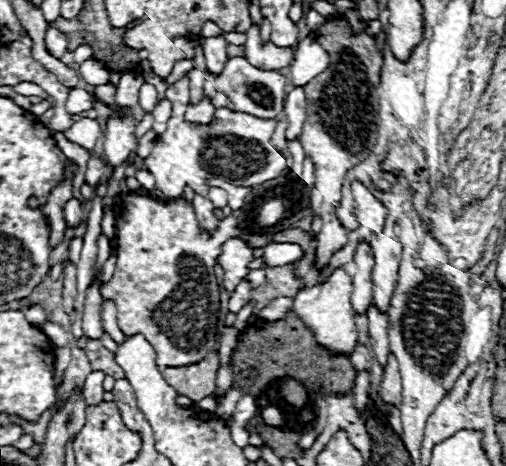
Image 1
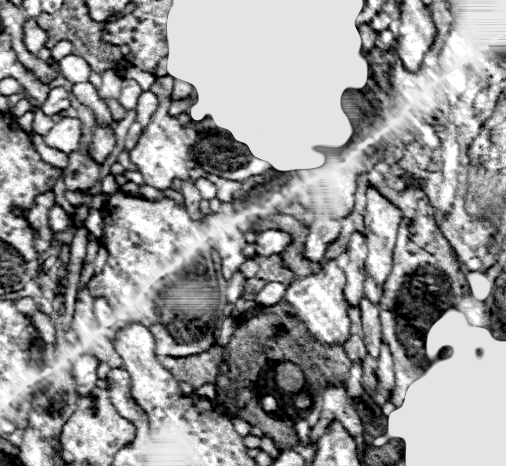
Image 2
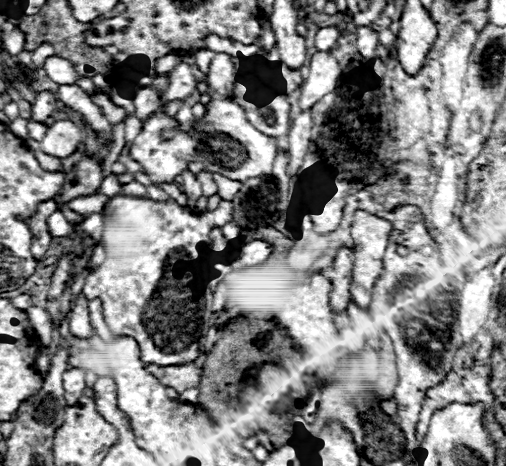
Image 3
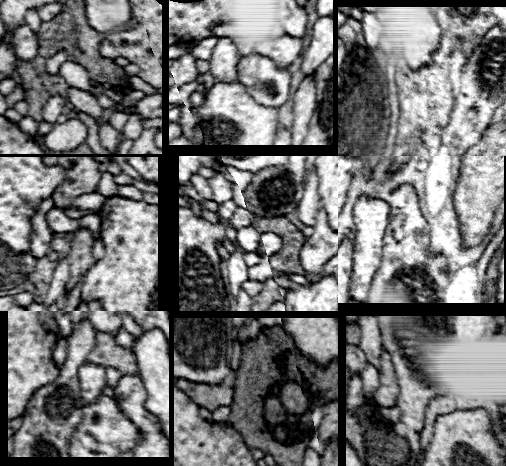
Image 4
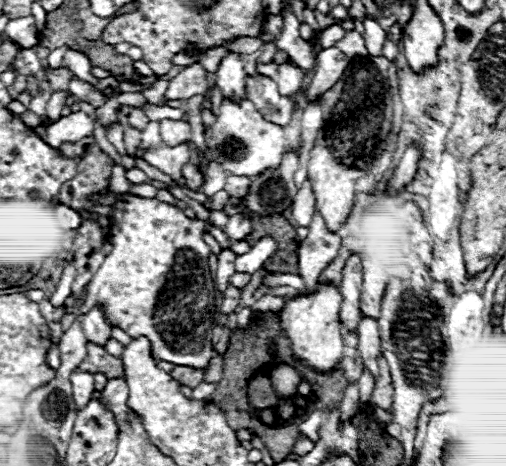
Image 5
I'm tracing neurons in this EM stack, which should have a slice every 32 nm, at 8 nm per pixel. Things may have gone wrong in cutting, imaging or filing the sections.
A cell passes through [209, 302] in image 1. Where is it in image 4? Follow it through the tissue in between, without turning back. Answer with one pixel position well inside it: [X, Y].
[152, 286]

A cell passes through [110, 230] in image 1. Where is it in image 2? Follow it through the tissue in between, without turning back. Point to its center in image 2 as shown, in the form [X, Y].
[95, 223]

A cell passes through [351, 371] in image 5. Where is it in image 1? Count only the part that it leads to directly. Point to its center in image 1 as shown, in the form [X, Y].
[361, 358]

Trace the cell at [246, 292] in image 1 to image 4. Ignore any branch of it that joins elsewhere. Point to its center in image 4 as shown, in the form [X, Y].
[245, 303]

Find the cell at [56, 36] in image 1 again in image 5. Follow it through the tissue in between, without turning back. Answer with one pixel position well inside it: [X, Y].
[24, 30]

